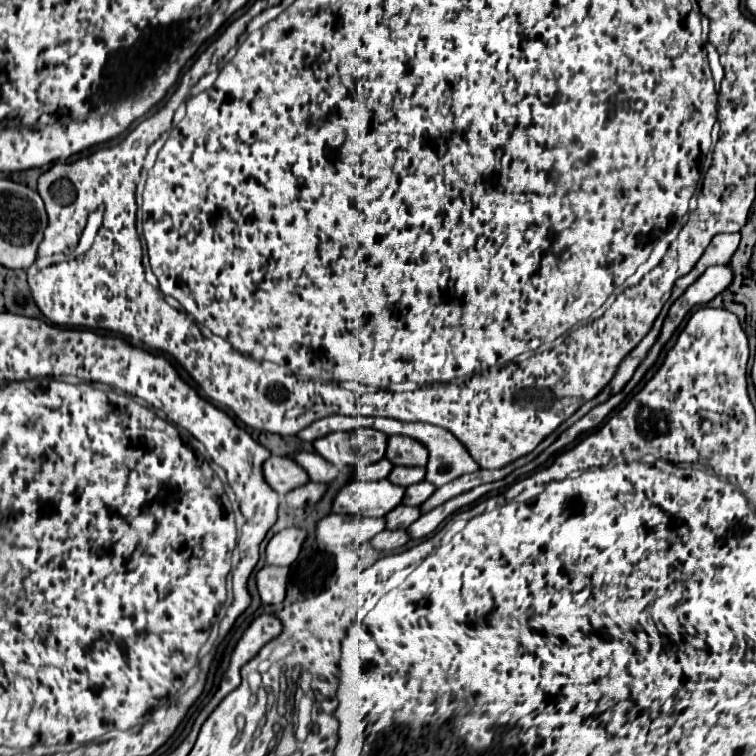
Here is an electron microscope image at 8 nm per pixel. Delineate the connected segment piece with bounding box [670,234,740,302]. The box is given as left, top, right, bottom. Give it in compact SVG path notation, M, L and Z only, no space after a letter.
M718 234L716 238L712 238L710 246L706 248L704 256L698 260L698 264L694 266L694 270L690 274L686 274L684 278L680 278L680 282L674 284L670 302L674 302L676 298L680 298L680 294L684 294L684 290L692 282L696 282L696 278L700 278L700 274L704 274L706 268L716 266L716 264L728 264L732 260L734 252L738 250L738 244L740 244L740 234Z

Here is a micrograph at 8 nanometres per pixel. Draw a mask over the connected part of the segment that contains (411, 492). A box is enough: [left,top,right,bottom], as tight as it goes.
[402,482,436,506]

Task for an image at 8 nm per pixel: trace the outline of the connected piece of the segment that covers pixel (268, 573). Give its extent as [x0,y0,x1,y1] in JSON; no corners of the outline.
[256,566,290,604]

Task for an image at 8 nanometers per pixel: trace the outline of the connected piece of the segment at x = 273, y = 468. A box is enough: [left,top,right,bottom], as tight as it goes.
[264,456,310,494]

